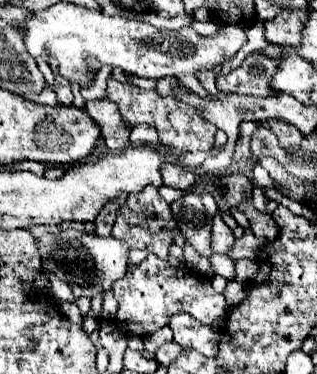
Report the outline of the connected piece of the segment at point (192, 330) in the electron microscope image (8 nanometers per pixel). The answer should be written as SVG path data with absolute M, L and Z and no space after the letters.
M177 314L171 318L169 328L173 330L173 340L183 350L199 350L201 354L215 358L219 350L219 330L213 326L203 326L201 322L195 322L189 314Z

